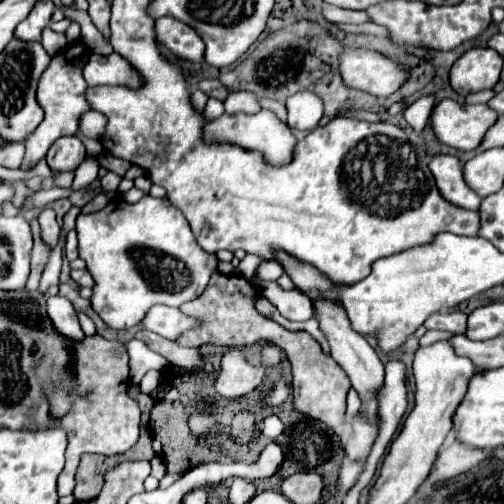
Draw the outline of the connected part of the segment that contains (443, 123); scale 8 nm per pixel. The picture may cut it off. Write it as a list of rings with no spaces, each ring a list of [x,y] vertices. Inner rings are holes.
[[[443,99],[433,107],[429,125],[437,141],[461,151],[473,151],[479,147],[487,127],[495,123],[495,117],[497,113],[487,105],[467,105]]]

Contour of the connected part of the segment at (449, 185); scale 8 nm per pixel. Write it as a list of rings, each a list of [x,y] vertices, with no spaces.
[[[435,155],[429,163],[429,169],[435,177],[437,189],[445,201],[449,201],[455,207],[477,211],[481,197],[475,195],[465,183],[463,183],[463,165],[453,155]]]

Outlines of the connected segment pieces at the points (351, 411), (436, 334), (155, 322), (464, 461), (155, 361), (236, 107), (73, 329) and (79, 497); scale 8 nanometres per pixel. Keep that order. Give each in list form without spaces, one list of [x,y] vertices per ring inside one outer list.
[[[351,388],[347,394],[345,417],[353,418],[359,411],[359,407],[361,407],[361,401],[359,401],[359,395],[357,395],[357,391]]]
[[[428,330],[424,336],[419,339],[420,346],[429,346],[439,340],[447,340],[454,336],[452,333],[438,330]]]
[[[155,305],[147,311],[145,319],[143,319],[143,327],[159,333],[165,339],[177,339],[183,331],[192,329],[197,321],[192,317],[181,313],[179,308],[165,307],[165,305]]]
[[[453,441],[451,445],[447,445],[439,451],[437,461],[435,461],[437,469],[429,475],[429,479],[431,479],[431,483],[437,483],[437,481],[443,481],[443,479],[455,477],[455,475],[471,469],[473,465],[477,465],[479,461],[483,461],[489,455],[491,455],[489,451],[471,449],[463,443]]]
[[[131,339],[125,343],[127,353],[129,353],[129,369],[131,369],[131,383],[137,385],[141,381],[141,377],[149,371],[149,369],[165,369],[169,365],[169,361],[161,355],[157,355],[155,351],[151,351],[143,341],[139,339]]]
[[[245,91],[239,93],[229,93],[229,97],[223,101],[225,103],[225,113],[235,115],[235,113],[257,113],[261,107],[257,103],[257,97]]]
[[[61,295],[49,297],[47,299],[47,313],[49,313],[51,321],[55,323],[55,329],[61,335],[67,335],[69,339],[83,337],[83,331],[81,331],[79,321],[77,321],[77,313],[67,297],[61,297]]]
[[[131,453],[117,455],[117,457],[103,457],[103,455],[83,455],[77,475],[75,475],[75,501],[89,501],[95,499],[105,483],[105,473],[117,467],[123,459],[131,459]]]

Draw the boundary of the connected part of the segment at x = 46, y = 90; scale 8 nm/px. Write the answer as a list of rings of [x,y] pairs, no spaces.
[[[75,41],[63,53],[55,55],[51,59],[47,71],[41,75],[39,87],[37,87],[37,99],[45,111],[45,119],[25,141],[25,157],[19,167],[21,171],[29,171],[35,165],[35,161],[43,159],[55,139],[59,139],[63,135],[75,135],[79,131],[81,115],[91,111],[91,105],[85,97],[87,83],[83,79],[83,67],[87,65],[87,61],[89,61],[89,49],[85,47],[85,43]]]

